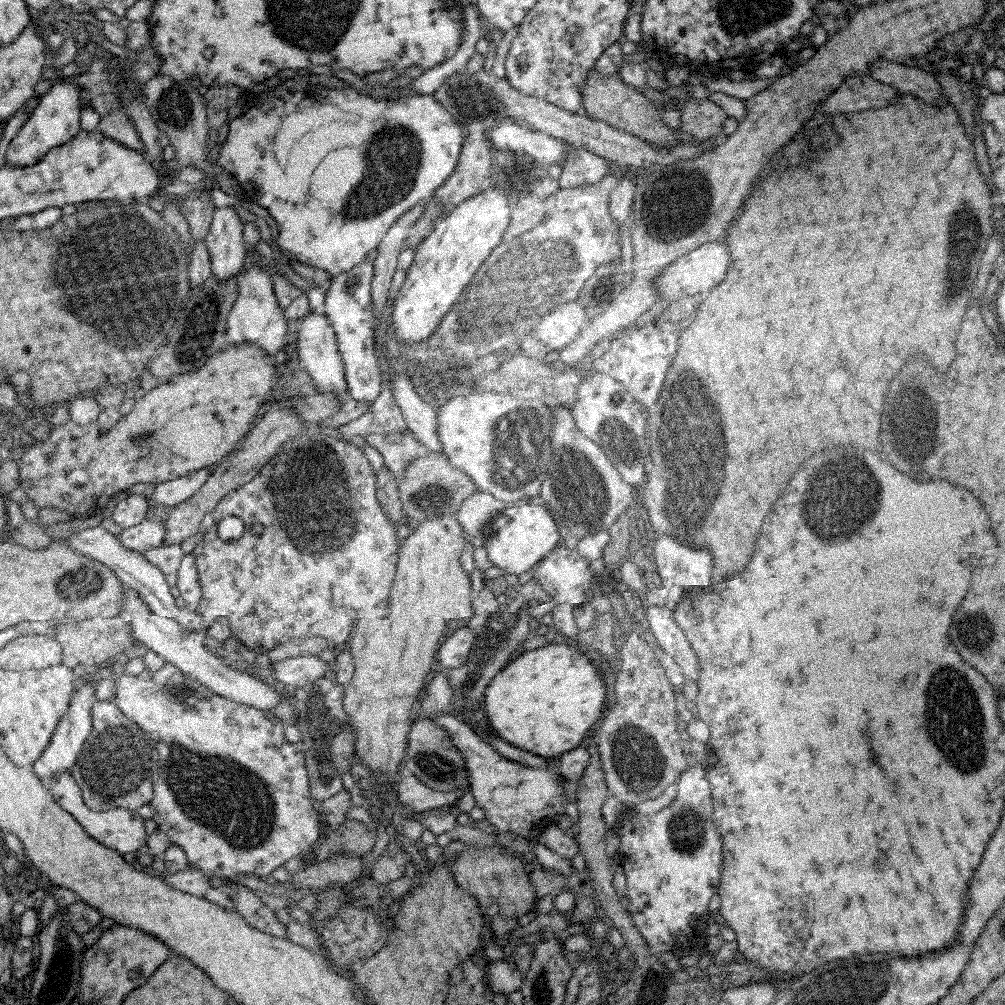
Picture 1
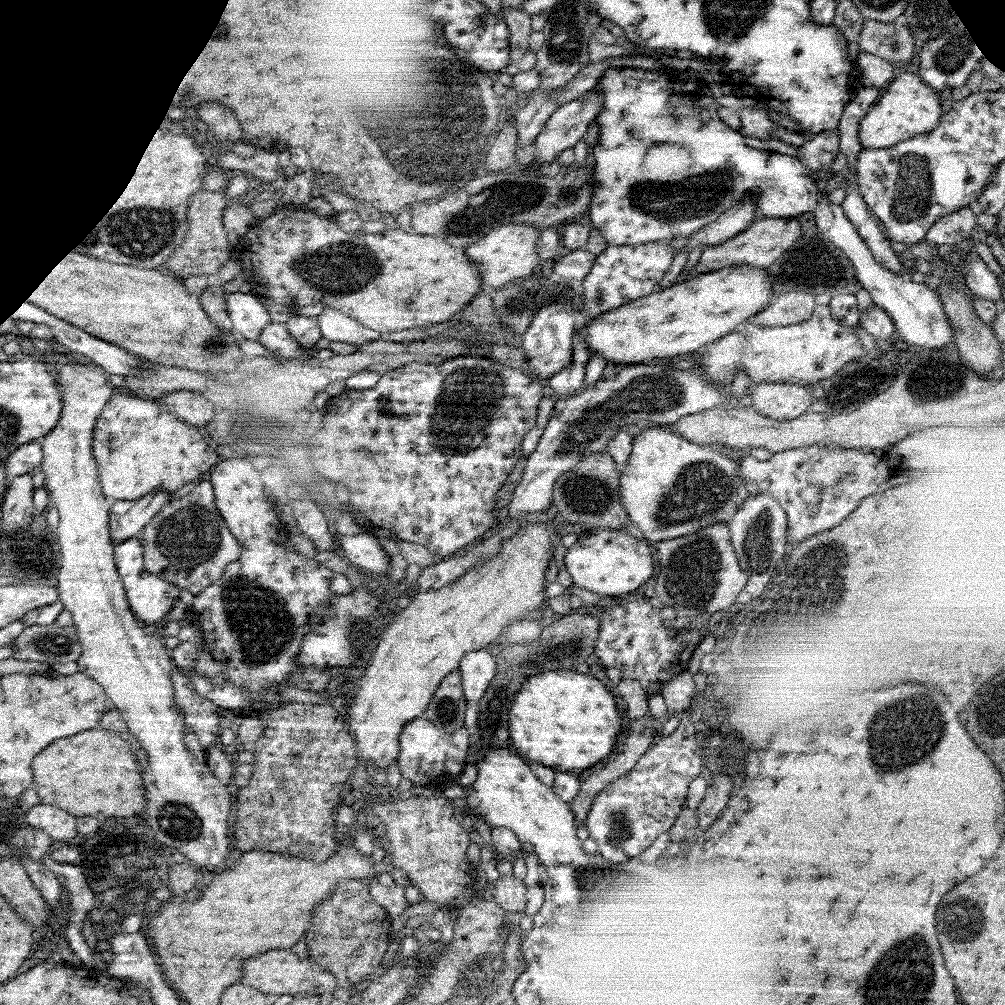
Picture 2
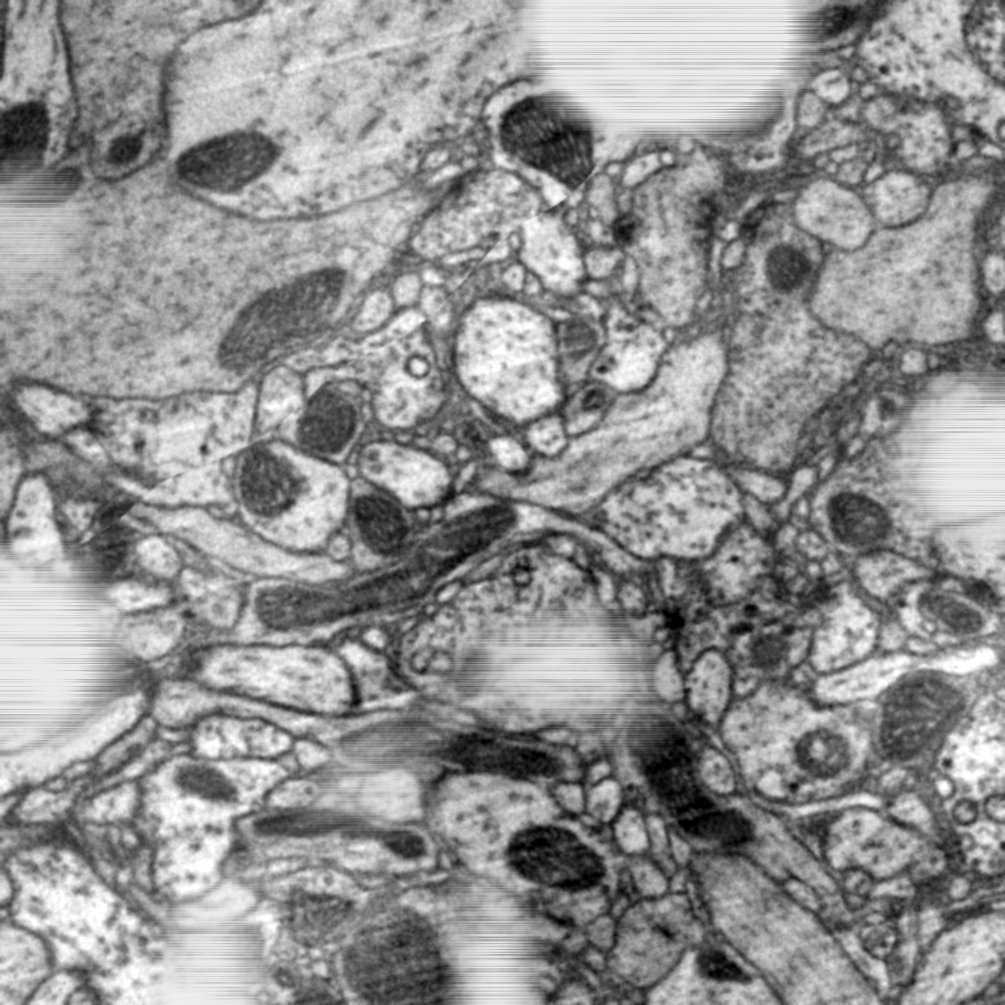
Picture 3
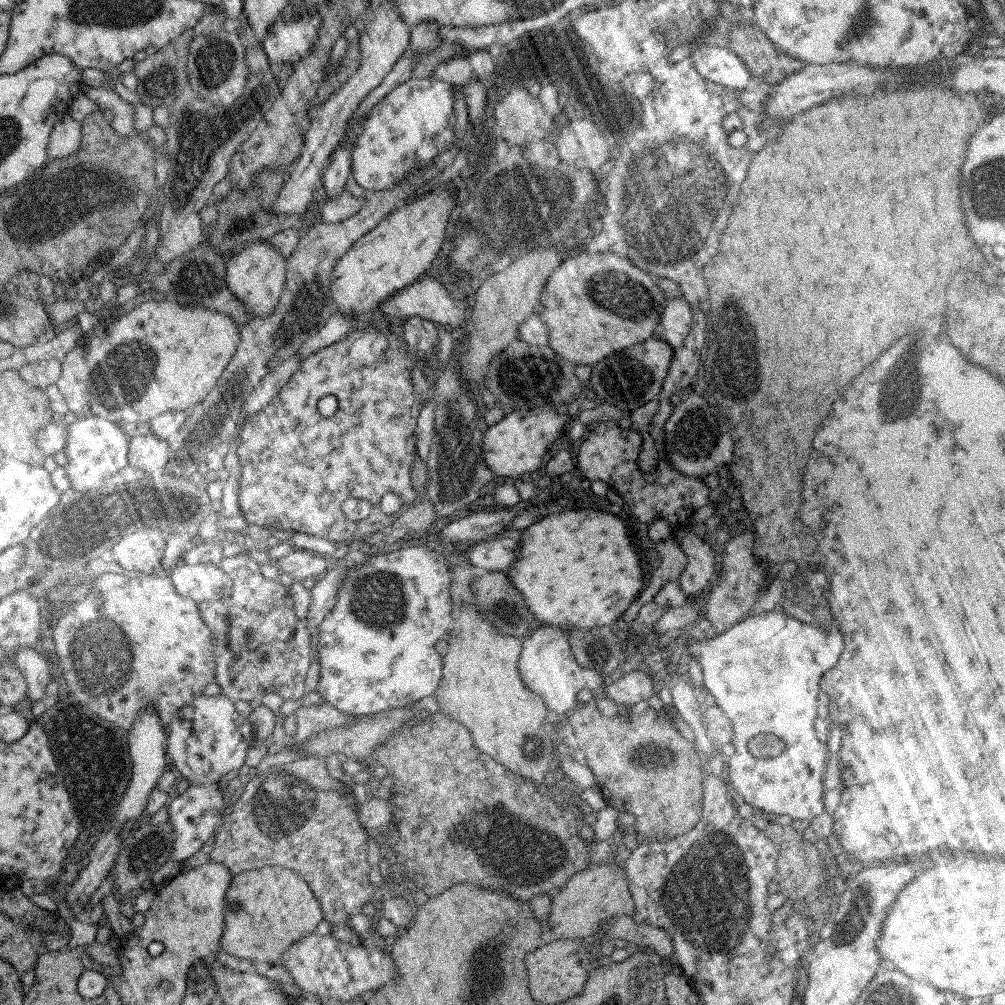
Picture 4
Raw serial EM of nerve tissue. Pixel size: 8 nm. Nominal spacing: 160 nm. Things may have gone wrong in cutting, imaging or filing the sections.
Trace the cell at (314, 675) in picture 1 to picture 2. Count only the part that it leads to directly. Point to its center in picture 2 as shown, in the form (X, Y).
(365, 551)

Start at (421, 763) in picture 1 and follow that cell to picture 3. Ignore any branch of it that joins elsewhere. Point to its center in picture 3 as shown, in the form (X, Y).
(582, 409)

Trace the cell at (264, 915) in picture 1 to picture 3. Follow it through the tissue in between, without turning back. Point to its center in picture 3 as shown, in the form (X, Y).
(872, 502)

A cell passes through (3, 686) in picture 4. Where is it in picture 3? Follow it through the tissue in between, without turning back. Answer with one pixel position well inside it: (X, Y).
(901, 886)

